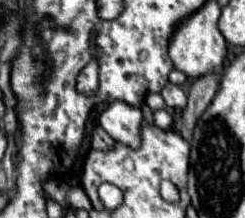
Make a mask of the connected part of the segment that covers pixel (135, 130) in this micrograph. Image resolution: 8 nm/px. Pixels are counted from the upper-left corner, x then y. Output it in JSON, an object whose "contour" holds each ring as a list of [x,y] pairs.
{"contour":[[[126,103],[108,105],[100,117],[100,127],[118,143],[138,149],[140,147],[140,127],[142,127],[142,111],[136,107],[128,107]]]}

